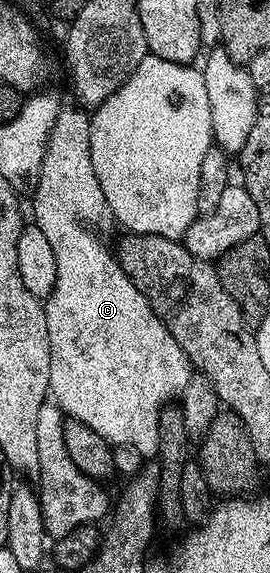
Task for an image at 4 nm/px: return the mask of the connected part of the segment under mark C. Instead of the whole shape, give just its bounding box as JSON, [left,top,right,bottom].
[32,107,194,458]

